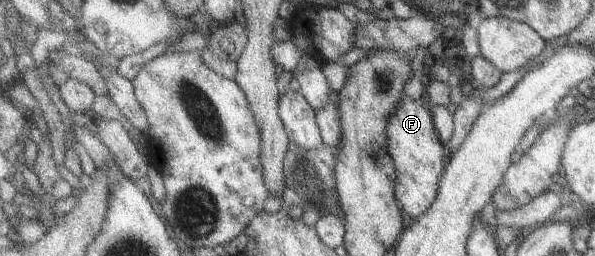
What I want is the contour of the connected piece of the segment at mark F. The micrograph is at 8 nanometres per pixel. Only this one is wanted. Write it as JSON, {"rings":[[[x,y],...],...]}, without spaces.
{"rings":[[[404,95],[390,115],[386,132],[387,147],[396,167],[396,200],[408,222],[415,221],[438,199],[442,175],[446,171],[445,163],[443,163],[445,145],[435,127],[429,101],[426,98],[415,101]]]}

